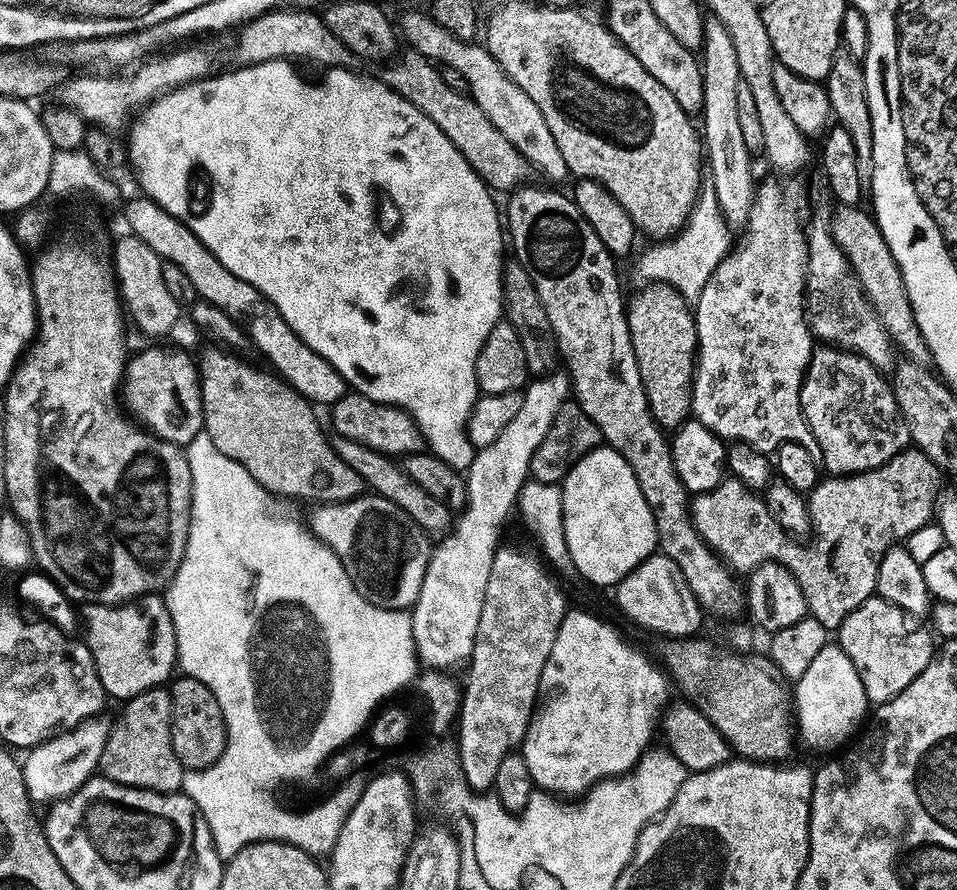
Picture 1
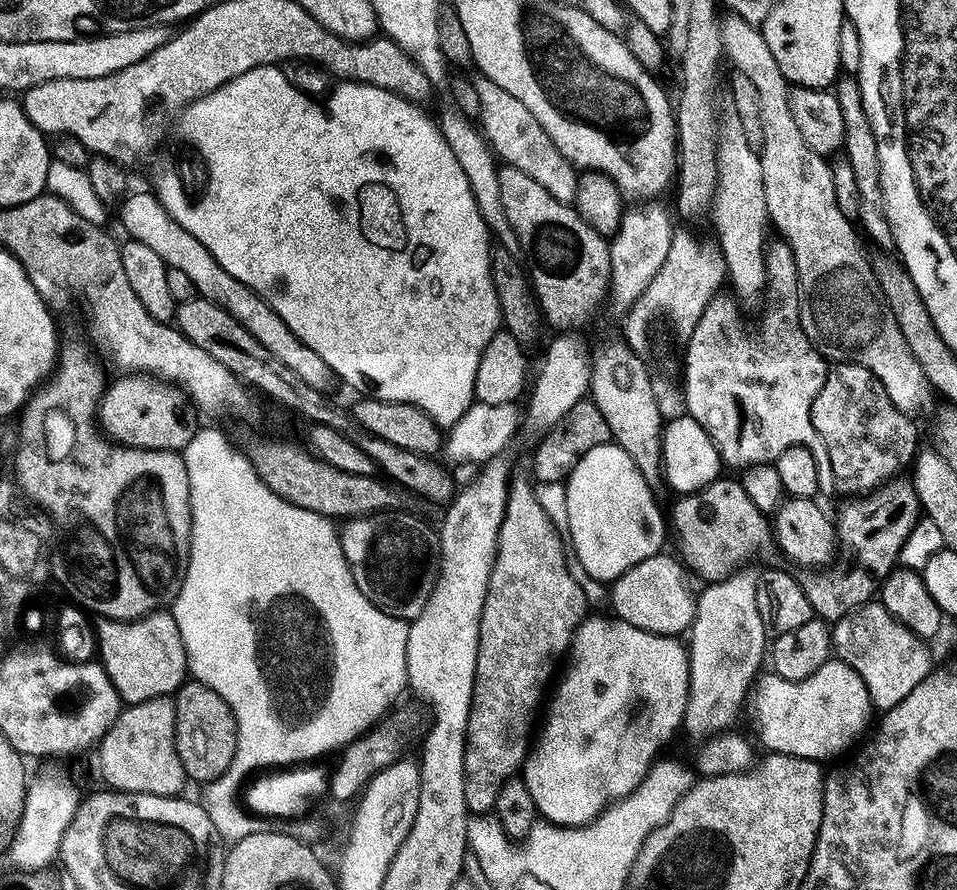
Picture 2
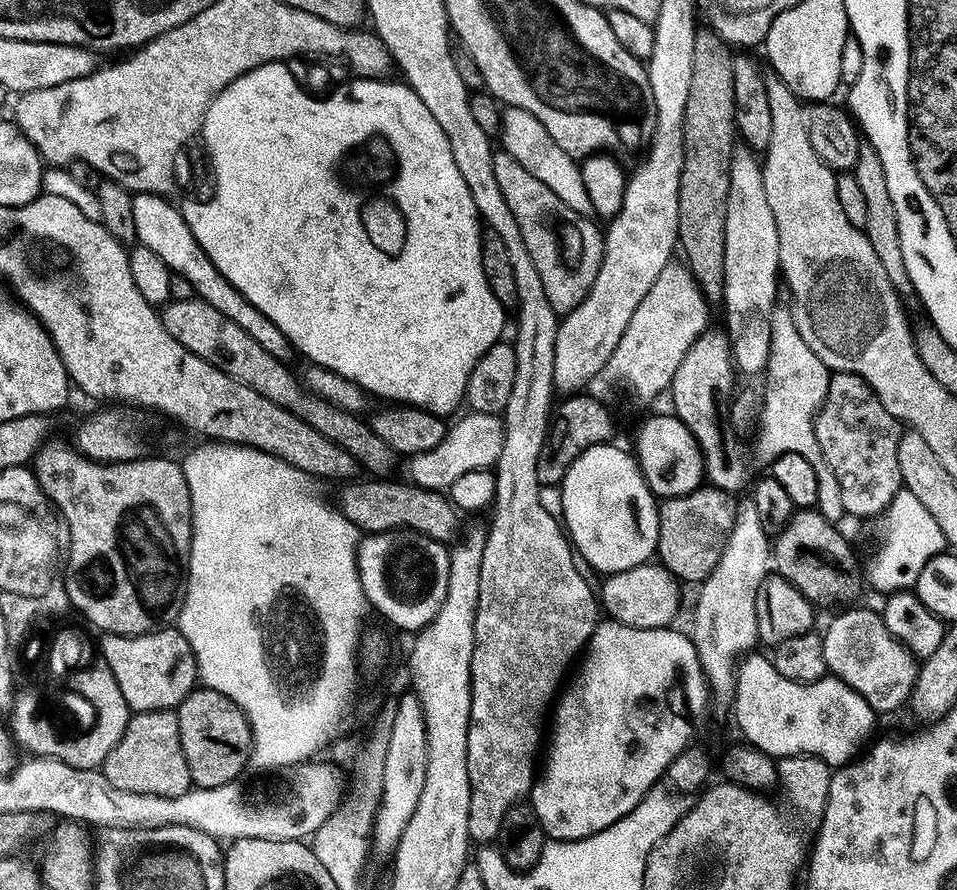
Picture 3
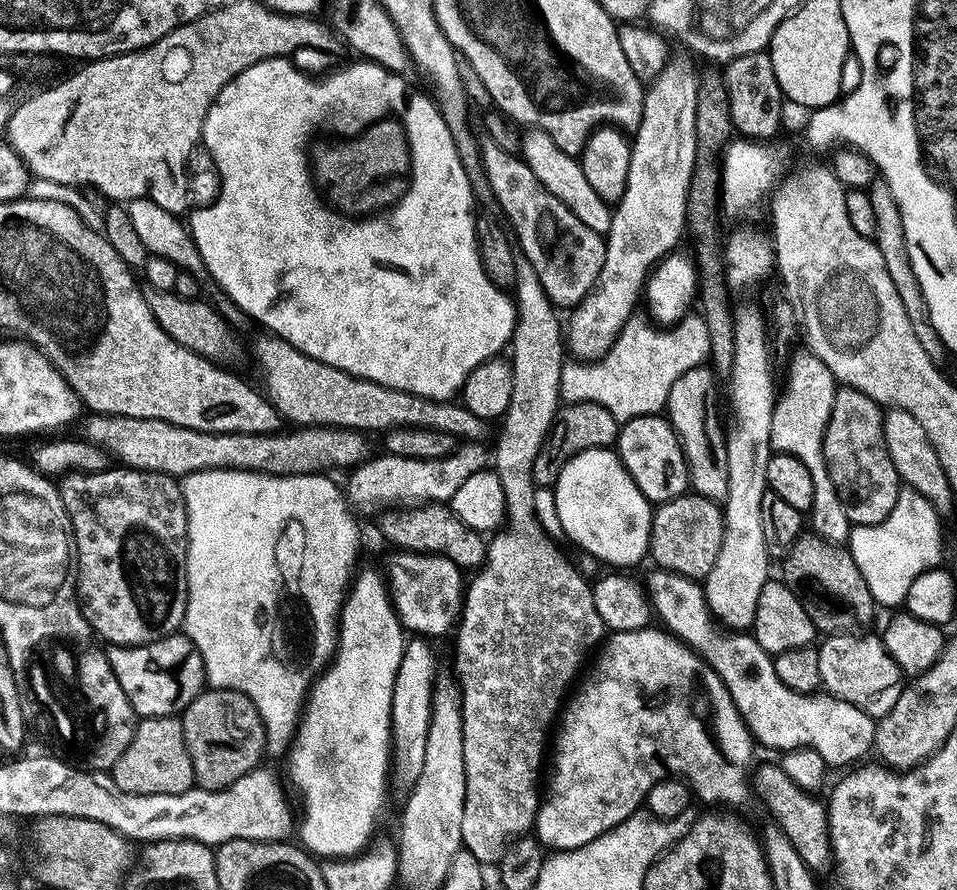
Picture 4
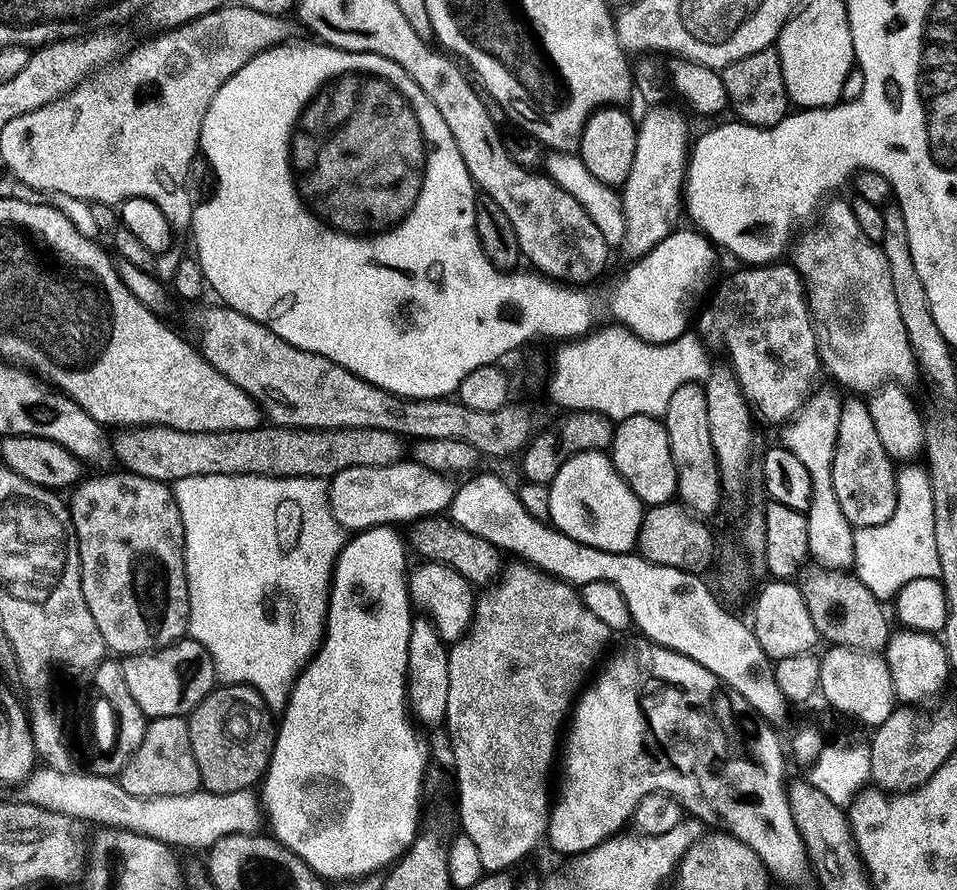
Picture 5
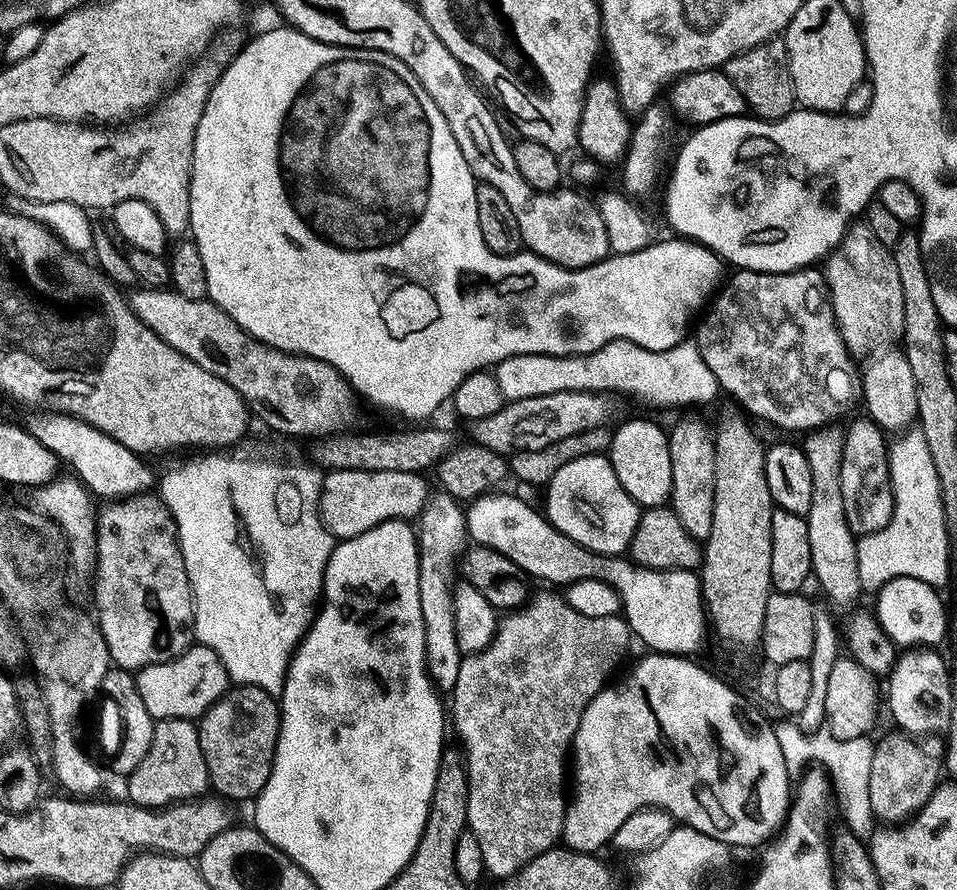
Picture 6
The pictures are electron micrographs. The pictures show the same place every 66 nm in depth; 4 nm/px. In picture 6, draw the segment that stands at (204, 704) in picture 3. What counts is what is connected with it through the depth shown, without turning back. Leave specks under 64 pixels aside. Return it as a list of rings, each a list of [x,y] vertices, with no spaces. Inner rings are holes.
[[[256,684],[229,687],[224,696],[199,717],[198,727],[211,791],[228,802],[255,801],[270,778],[280,737],[280,705],[277,697]]]

